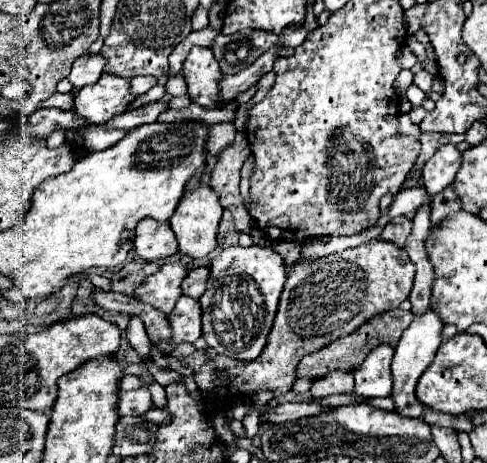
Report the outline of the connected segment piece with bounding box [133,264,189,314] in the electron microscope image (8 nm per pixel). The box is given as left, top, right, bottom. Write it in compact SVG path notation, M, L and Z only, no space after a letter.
M163 264L155 274L147 276L135 290L133 298L151 304L163 314L173 310L173 304L181 296L181 280L187 276L187 268L179 264Z

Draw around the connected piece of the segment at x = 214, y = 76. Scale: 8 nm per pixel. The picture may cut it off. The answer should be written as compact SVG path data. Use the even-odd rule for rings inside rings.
M191 48L189 56L183 62L181 74L187 82L191 102L205 108L223 108L223 102L219 100L219 82L223 78L223 72L219 70L211 48Z

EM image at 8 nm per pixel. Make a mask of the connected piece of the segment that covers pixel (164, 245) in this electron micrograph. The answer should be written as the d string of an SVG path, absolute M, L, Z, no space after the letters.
M145 218L137 224L133 248L143 260L161 260L177 254L177 240L167 222Z

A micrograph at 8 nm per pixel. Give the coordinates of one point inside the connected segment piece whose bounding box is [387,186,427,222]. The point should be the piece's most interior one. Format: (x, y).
(406, 201)

